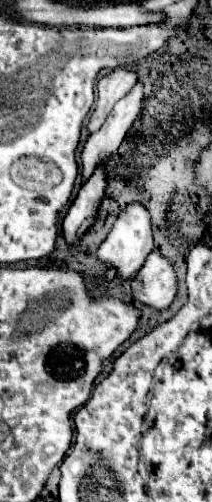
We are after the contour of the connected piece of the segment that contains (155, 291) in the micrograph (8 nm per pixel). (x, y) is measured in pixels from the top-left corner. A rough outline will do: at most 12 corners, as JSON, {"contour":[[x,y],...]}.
{"contour":[[151,253],[131,281],[133,299],[157,311],[173,303],[177,277]]}

